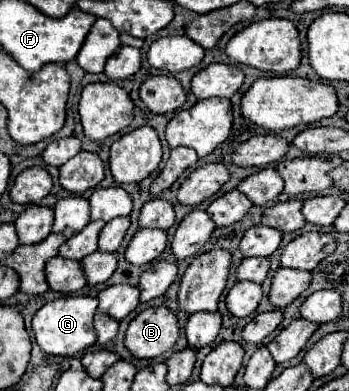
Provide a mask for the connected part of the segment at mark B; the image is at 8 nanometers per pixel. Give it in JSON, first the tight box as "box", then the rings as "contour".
{"box":[125,307,179,359],"contour":[[[165,307],[143,309],[127,327],[125,345],[137,359],[153,359],[171,351],[179,337],[177,315]]]}

